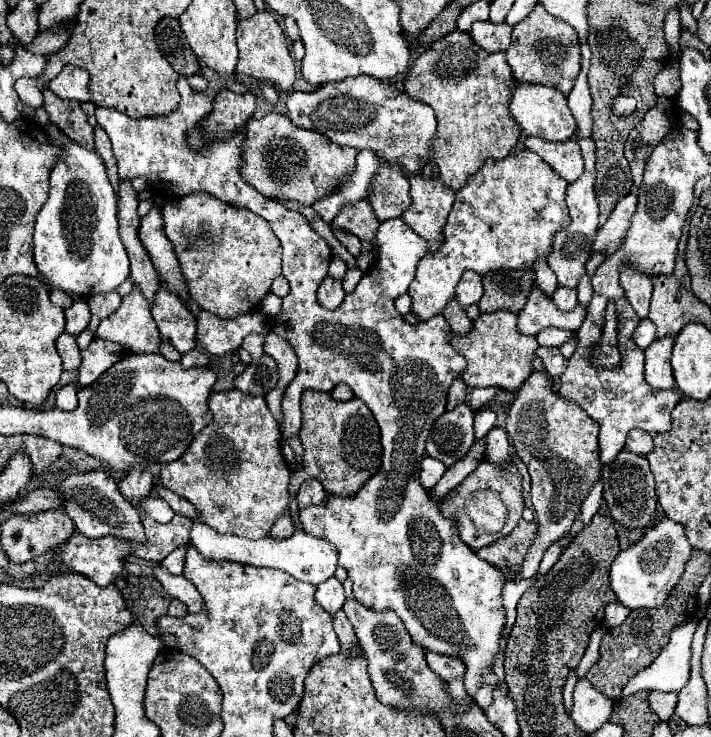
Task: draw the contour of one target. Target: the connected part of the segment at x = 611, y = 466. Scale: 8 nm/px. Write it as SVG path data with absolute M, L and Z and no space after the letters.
M620 451L618 457L602 467L604 501L612 519L622 527L646 527L656 513L654 475L648 469L648 459L630 451Z

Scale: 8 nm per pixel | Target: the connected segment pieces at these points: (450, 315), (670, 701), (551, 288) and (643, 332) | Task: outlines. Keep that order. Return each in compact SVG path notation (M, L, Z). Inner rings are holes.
M452 299L452 301L450 301L446 307L444 307L442 315L444 315L444 319L450 323L452 333L466 335L466 333L472 329L472 321L468 319L468 315L464 313L462 305L460 305L456 299Z
M652 691L650 697L650 707L652 711L662 719L662 721L668 721L674 713L674 707L676 707L676 701L678 701L678 693L660 693L660 691Z
M540 257L540 259L532 265L532 271L534 271L534 275L536 275L536 285L538 285L546 295L552 295L552 293L556 291L558 283L556 283L556 275L554 275L552 269L548 267L546 259Z
M642 319L640 325L634 331L634 341L640 349L646 349L656 339L656 325L652 325L650 319Z

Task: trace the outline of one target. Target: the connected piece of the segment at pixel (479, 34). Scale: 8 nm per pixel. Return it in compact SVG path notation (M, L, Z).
M478 21L470 29L472 39L488 53L506 51L512 37L512 27L508 23L492 23L492 21Z

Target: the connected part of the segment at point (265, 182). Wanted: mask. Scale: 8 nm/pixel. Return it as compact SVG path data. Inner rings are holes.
M268 113L264 119L250 117L246 123L248 139L244 141L242 177L256 191L272 199L294 199L312 205L336 189L340 177L352 173L356 149L338 147L324 135L296 127L286 115Z

